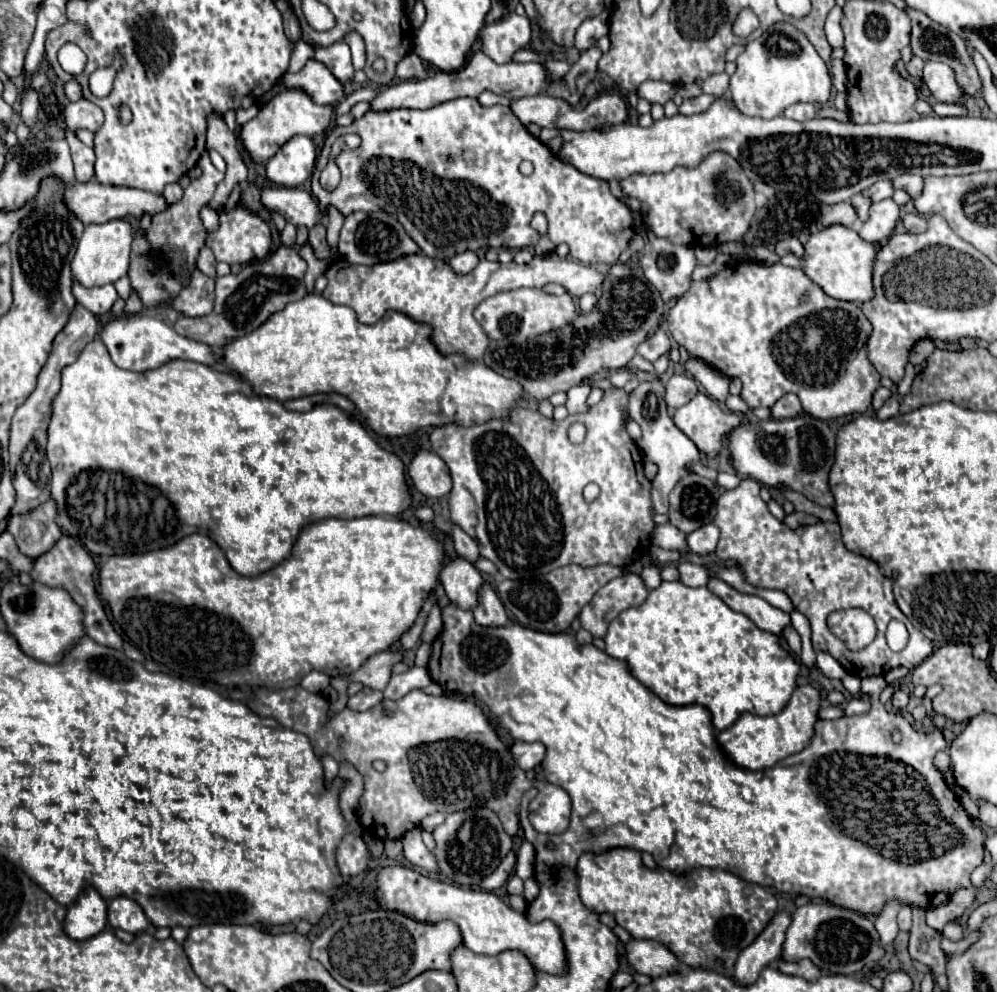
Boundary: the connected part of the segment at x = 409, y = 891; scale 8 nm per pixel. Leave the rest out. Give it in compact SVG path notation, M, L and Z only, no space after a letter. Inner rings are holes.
M406 867L380 869L376 883L376 897L384 909L400 911L422 923L438 923L444 919L452 919L462 931L464 945L474 953L498 955L506 949L518 949L532 961L538 971L550 975L566 973L566 949L562 943L560 927L554 921L546 919L542 923L530 923L524 913L514 911L494 893L476 889L472 891L446 881L434 881Z

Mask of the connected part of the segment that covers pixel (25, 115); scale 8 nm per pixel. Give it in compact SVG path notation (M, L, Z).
M28 91L28 97L22 101L22 111L20 111L20 119L22 123L32 129L36 125L36 116L40 108L38 95L36 91Z

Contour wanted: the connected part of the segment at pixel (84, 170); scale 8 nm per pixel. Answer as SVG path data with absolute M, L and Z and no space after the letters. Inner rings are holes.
M66 131L66 139L70 143L72 159L74 159L74 169L76 169L76 181L78 183L88 183L94 179L94 151L86 147L74 131Z

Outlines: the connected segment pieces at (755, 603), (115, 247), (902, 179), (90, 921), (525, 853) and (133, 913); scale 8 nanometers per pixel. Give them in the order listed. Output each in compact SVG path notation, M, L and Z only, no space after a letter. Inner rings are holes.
M710 577L708 589L712 593L716 593L720 599L724 599L724 603L728 603L728 607L732 607L734 611L748 615L756 623L756 627L760 627L762 631L780 635L784 631L784 627L790 625L788 613L772 607L770 603L766 603L764 599L760 599L756 595L738 593L734 587L728 587L728 583L724 583L722 579Z
M114 219L102 225L88 225L78 243L76 255L70 263L72 279L84 287L114 283L126 275L130 263L130 245L132 245L132 225L126 219Z
M912 173L898 175L892 183L894 183L896 189L904 189L904 191L908 191L912 199L920 197L920 191L924 189L924 179L922 179L920 175L912 175Z
M88 887L80 893L78 901L68 907L64 929L70 939L90 939L92 935L98 935L106 927L106 901L102 895Z
M524 840L516 855L515 875L523 881L534 876L535 851L533 845Z
M116 897L108 903L108 923L114 929L124 929L128 933L140 933L150 925L142 907L128 897Z

